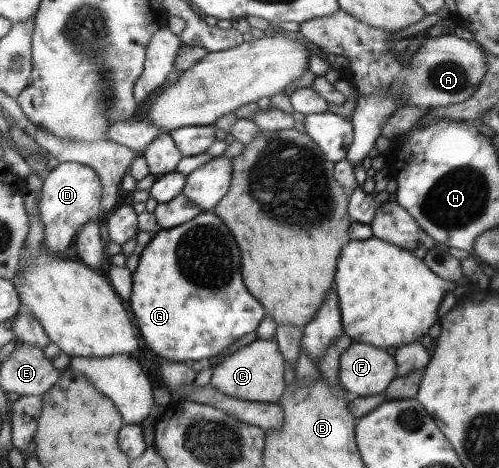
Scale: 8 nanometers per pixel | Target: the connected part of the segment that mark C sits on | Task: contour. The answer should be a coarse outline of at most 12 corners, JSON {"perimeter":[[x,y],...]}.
{"perimeter":[[256,339],[213,368],[233,398],[277,403],[286,392],[277,342]]}

